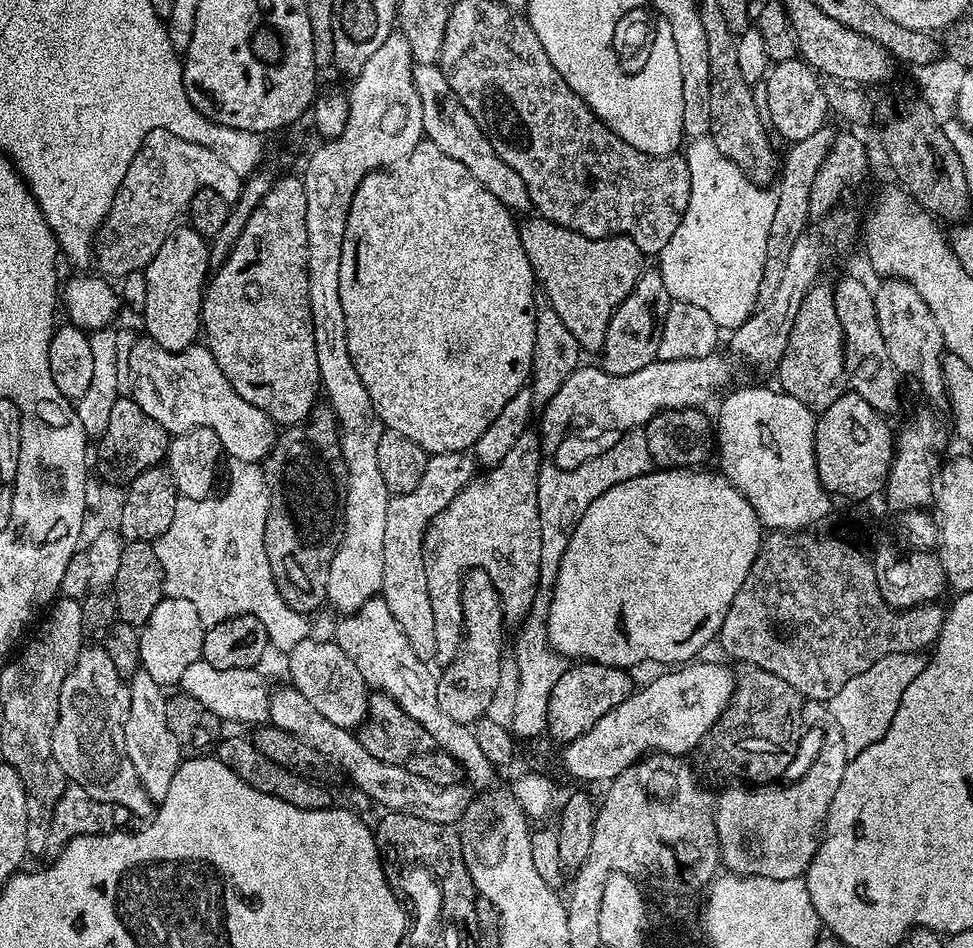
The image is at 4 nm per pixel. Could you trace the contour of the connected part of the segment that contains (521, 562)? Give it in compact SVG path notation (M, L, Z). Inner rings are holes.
M535 431L523 432L514 450L495 468L481 471L440 514L428 524L424 535L426 590L434 609L434 646L437 665L456 657L464 639L460 582L470 568L481 568L496 584L504 606L504 619L516 624L532 608L528 595L537 591L542 558L542 526L538 510L538 474L542 445Z

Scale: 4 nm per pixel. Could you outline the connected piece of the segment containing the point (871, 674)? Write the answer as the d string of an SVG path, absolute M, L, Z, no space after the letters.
M924 652L910 654L886 654L886 658L878 658L870 670L862 670L832 700L826 707L830 713L831 723L842 734L842 742L846 746L849 757L858 755L866 746L874 746L890 730L890 722L894 722L894 710L898 710L898 702L902 702L902 694L906 694L906 686L922 674L928 665L928 656Z

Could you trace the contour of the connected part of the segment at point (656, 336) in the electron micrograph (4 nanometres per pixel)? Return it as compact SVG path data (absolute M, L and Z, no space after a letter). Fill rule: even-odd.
M641 271L638 282L634 282L634 290L630 290L608 323L602 349L602 367L612 376L634 374L634 370L642 370L642 366L650 366L650 362L657 360L662 326L674 299L666 290L666 282L662 282L660 271L648 271Z

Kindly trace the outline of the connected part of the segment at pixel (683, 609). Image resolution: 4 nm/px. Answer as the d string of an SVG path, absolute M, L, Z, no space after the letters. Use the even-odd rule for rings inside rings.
M669 468L667 470L649 470L638 478L630 478L626 482L618 482L618 486L610 486L582 514L578 526L574 526L574 534L570 534L570 542L566 546L566 554L562 554L562 566L558 566L556 580L552 584L548 604L548 640L552 647L565 658L577 661L595 662L632 670L635 664L644 664L653 660L660 666L680 666L692 662L708 643L715 641L720 635L720 627L726 618L726 610L730 610L730 602L734 602L734 594L746 582L746 574L750 574L750 566L754 566L754 558L760 549L762 525L756 511L746 502L733 484L715 471L693 470L691 468Z

